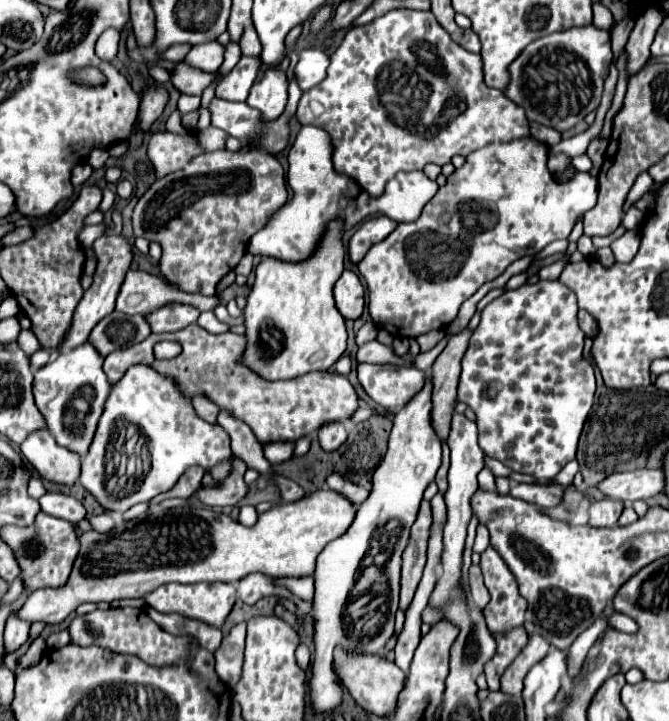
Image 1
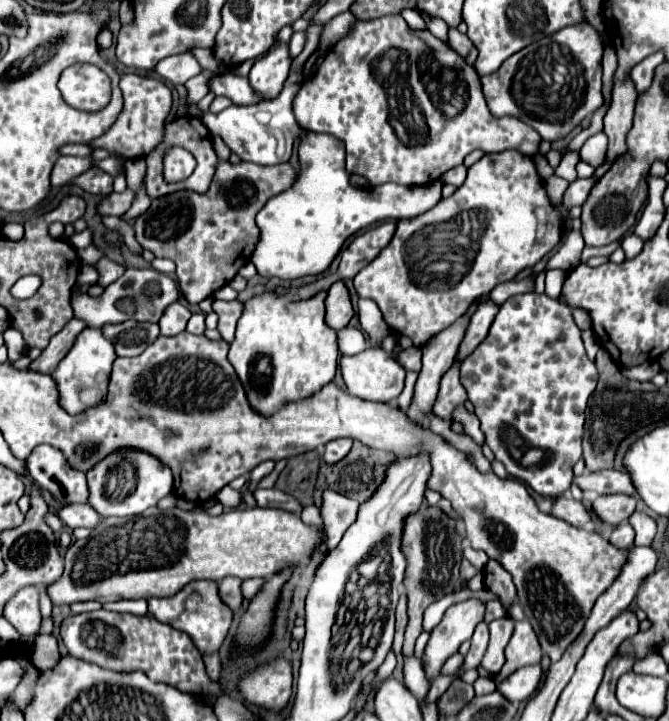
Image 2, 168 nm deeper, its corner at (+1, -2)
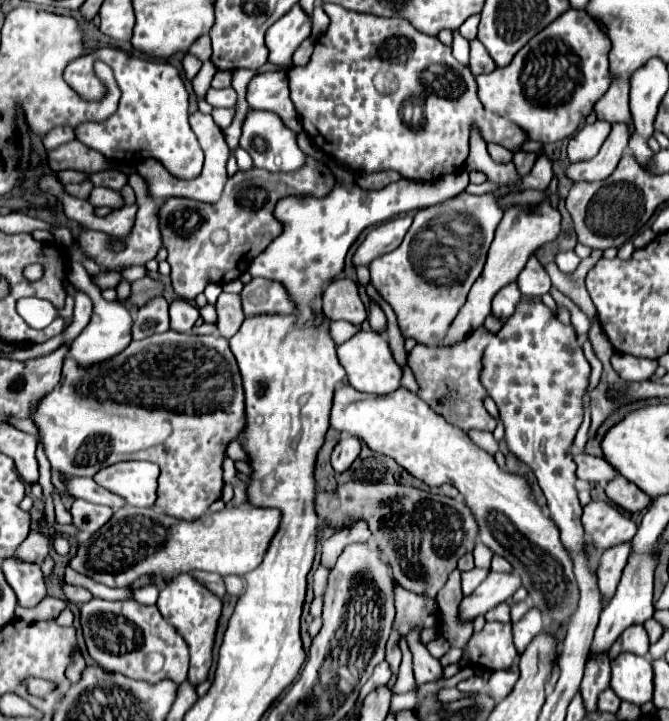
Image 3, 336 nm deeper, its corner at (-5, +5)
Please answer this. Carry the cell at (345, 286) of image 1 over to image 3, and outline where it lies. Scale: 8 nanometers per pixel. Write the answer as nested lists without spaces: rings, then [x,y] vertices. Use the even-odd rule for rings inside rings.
[[[350,278],[332,280],[322,294],[322,302],[322,310],[330,320],[362,324],[366,318],[366,308],[358,296],[358,286]]]

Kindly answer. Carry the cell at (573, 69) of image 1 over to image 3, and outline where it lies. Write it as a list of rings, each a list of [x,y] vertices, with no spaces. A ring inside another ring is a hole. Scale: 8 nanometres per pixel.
[[[568,10],[556,22],[546,26],[540,34],[536,34],[520,52],[516,52],[516,58],[504,68],[496,68],[490,74],[476,76],[478,82],[478,94],[484,108],[498,112],[500,116],[510,118],[520,128],[528,132],[530,140],[536,142],[558,142],[576,132],[580,122],[592,112],[594,102],[604,96],[604,92],[610,86],[610,72],[608,72],[608,52],[610,52],[610,40],[600,32],[594,18],[586,10]]]

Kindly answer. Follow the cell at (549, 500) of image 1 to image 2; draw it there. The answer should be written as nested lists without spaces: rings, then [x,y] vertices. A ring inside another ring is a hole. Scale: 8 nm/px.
[[[560,497],[560,499],[556,499],[552,513],[558,519],[562,519],[562,521],[574,525],[574,527],[588,527],[590,519],[592,519],[590,511],[580,501],[576,501],[572,497]]]

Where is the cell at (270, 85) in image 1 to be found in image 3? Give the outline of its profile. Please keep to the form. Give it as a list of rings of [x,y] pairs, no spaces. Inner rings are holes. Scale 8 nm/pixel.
[[[296,4],[296,10],[284,14],[276,20],[266,34],[268,62],[288,72],[292,68],[292,54],[310,36],[310,20]]]

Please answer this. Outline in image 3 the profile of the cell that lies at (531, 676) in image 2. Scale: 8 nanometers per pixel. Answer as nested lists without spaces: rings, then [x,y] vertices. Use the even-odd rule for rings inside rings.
[[[506,668],[506,670],[496,670],[496,672],[492,672],[492,676],[490,676],[490,680],[488,680],[490,694],[492,694],[496,700],[506,698],[506,694],[510,694],[510,692],[514,690],[514,684],[516,684],[518,678],[520,678],[518,668]]]

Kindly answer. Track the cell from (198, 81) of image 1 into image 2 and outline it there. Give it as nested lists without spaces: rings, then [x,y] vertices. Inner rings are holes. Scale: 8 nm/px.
[[[216,75],[210,83],[212,93],[228,97],[234,105],[256,105],[264,101],[248,83],[246,77],[236,75]]]

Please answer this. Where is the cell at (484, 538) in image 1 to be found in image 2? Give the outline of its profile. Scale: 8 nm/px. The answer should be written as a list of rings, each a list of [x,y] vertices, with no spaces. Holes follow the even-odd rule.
[[[470,545],[468,547],[464,547],[464,557],[476,567],[476,569],[484,569],[486,567],[486,563],[488,563],[488,555],[486,553],[482,553],[482,551],[478,551],[478,549],[472,549]]]

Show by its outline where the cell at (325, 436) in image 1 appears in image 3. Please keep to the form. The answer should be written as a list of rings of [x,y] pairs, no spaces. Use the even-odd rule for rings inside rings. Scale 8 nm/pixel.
[[[344,436],[332,452],[332,468],[336,472],[348,470],[348,466],[358,458],[358,454],[360,454],[360,440],[356,436]]]

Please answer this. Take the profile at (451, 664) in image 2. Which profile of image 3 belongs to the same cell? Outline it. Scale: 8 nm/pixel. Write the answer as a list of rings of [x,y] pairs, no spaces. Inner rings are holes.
[[[438,638],[438,640],[434,640],[434,642],[430,642],[430,644],[426,644],[428,646],[428,650],[430,650],[430,654],[434,656],[434,658],[442,658],[446,652],[448,652],[448,648],[450,648],[450,644],[444,640],[444,638]]]

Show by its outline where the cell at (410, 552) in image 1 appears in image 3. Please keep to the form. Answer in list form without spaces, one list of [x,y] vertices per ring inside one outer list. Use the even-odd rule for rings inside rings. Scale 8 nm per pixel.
[[[394,630],[390,634],[390,640],[388,640],[388,646],[386,646],[386,662],[390,664],[392,672],[398,672],[398,666],[400,666],[400,660],[402,660],[402,652],[400,652],[400,640],[402,640],[402,634],[398,630]]]

